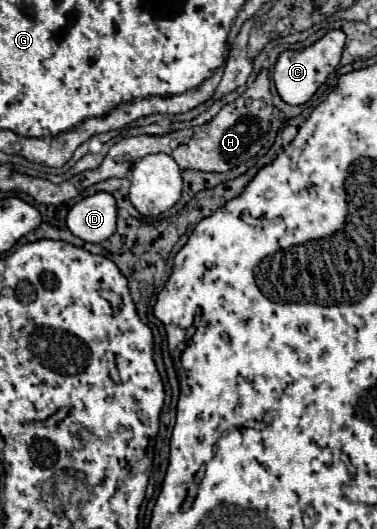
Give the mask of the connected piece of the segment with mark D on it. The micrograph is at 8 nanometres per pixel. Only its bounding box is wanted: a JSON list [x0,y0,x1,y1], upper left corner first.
[67,192,117,244]

